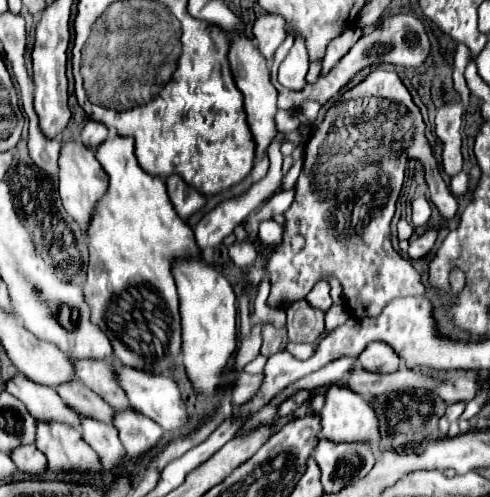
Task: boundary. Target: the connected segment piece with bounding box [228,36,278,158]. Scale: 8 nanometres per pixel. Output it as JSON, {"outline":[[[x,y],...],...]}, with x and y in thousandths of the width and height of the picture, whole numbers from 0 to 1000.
{"outline":[[[478,72],[465,121],[469,121],[469,137],[478,145],[482,173],[498,189],[498,221],[502,221],[502,233],[506,233],[502,241],[506,241],[510,266],[514,266],[518,286],[522,286],[522,314],[535,318],[543,310],[555,278],[563,274],[559,233],[563,233],[563,221],[567,221],[563,217],[563,193],[567,193],[567,185],[563,185],[563,177],[551,165],[547,129],[543,129],[543,121],[535,117],[535,109],[527,105],[527,97],[518,93],[514,80],[494,76],[494,72]]]}

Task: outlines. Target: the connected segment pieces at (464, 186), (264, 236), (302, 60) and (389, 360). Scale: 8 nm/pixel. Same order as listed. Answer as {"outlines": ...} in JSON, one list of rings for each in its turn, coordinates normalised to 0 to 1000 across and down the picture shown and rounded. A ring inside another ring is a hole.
{"outlines":[[[[939,346],[920,358],[916,378],[929,396],[943,398],[957,378],[957,354]]],[[[535,447],[531,451],[531,483],[539,491],[567,495],[576,487],[576,471],[580,471],[580,459],[563,447]]],[[[604,76],[592,109],[571,129],[567,165],[592,181],[616,181],[624,173],[624,145],[629,145],[629,109],[620,97],[620,80]]],[[[759,688],[751,692],[731,716],[727,728],[751,744],[751,748],[771,748],[771,753],[792,753],[792,748],[808,748],[816,740],[816,724],[812,712],[780,688]]]]}

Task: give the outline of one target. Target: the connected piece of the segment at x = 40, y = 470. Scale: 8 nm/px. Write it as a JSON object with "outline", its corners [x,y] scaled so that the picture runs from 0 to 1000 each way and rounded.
{"outline":[[[69,893],[33,901],[24,909],[24,926],[41,942],[41,950],[49,950],[57,958],[57,966],[94,966],[98,926],[86,909],[78,909],[78,901]]]}

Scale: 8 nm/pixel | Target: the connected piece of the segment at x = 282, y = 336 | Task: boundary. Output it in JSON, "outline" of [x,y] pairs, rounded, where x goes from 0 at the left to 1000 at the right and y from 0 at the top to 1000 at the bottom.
{"outline":[[[535,648],[535,700],[531,712],[539,716],[555,716],[563,708],[576,708],[588,692],[588,676],[584,676],[584,660],[563,660],[551,648]]]}

